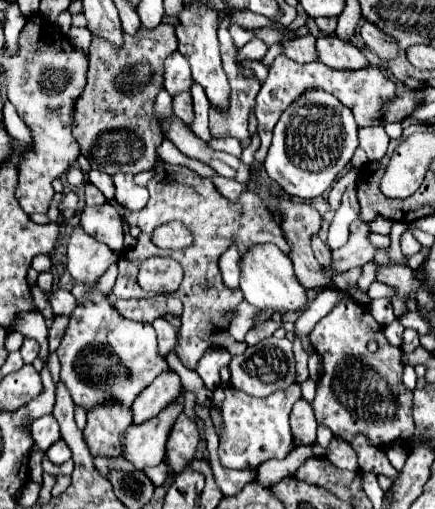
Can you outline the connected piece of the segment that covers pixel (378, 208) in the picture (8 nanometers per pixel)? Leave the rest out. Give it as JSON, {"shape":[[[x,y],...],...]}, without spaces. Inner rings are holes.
{"shape":[[[368,162],[360,176],[358,176],[358,202],[360,202],[360,218],[364,222],[374,220],[376,216],[384,216],[396,222],[404,222],[406,214],[402,212],[402,208],[396,208],[398,200],[390,200],[386,196],[382,196],[378,182],[382,178],[384,170],[376,170],[376,162]],[[370,176],[370,180],[368,180]]]}

